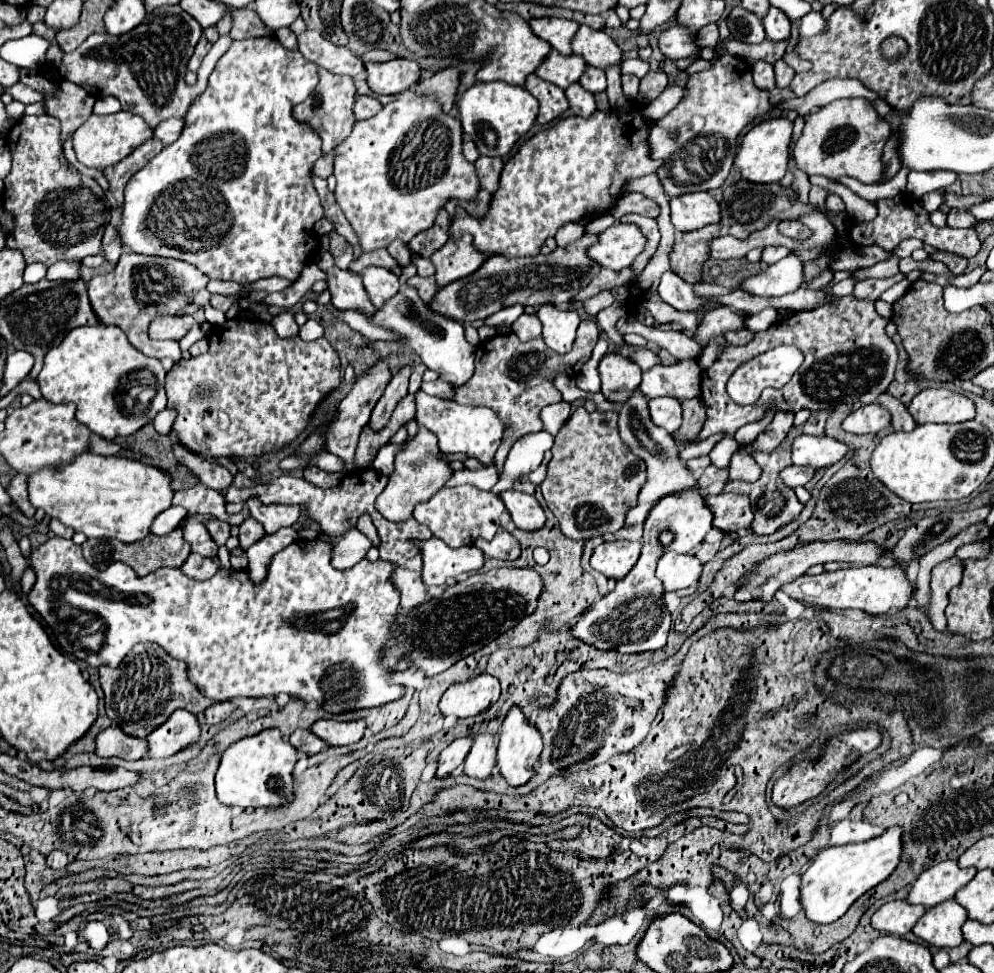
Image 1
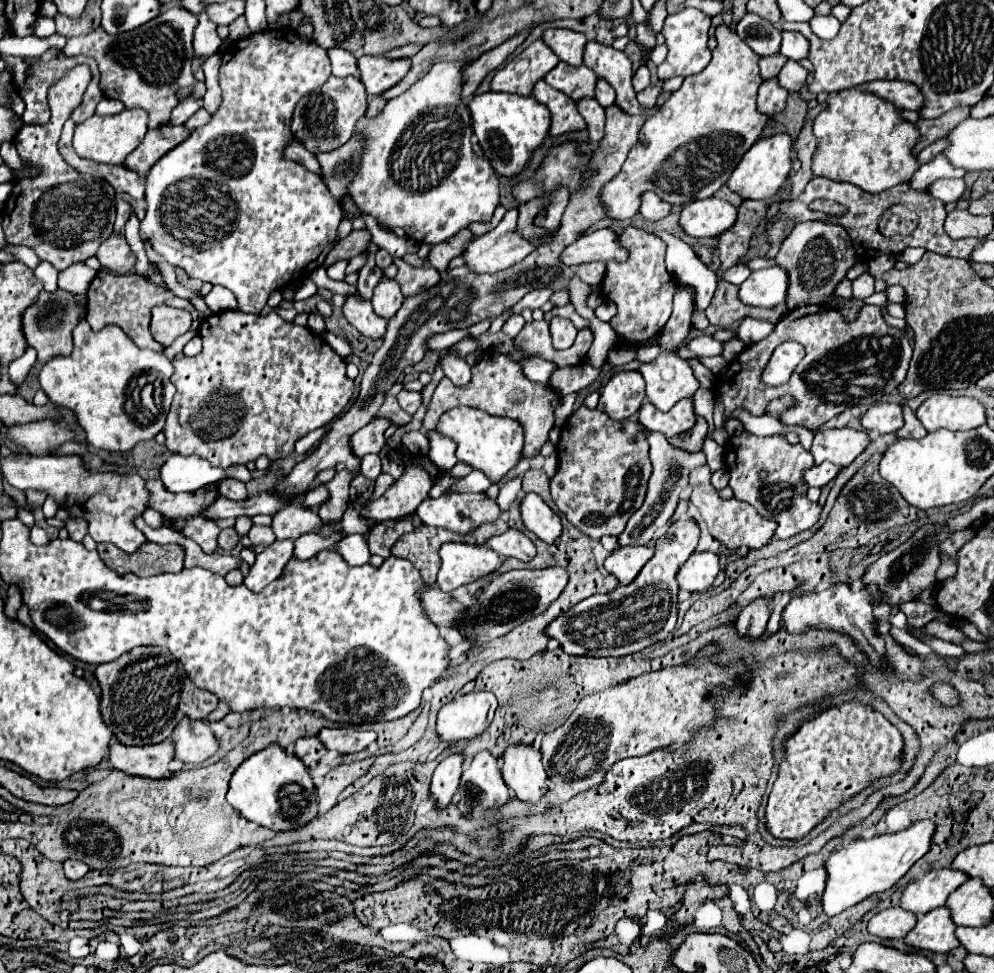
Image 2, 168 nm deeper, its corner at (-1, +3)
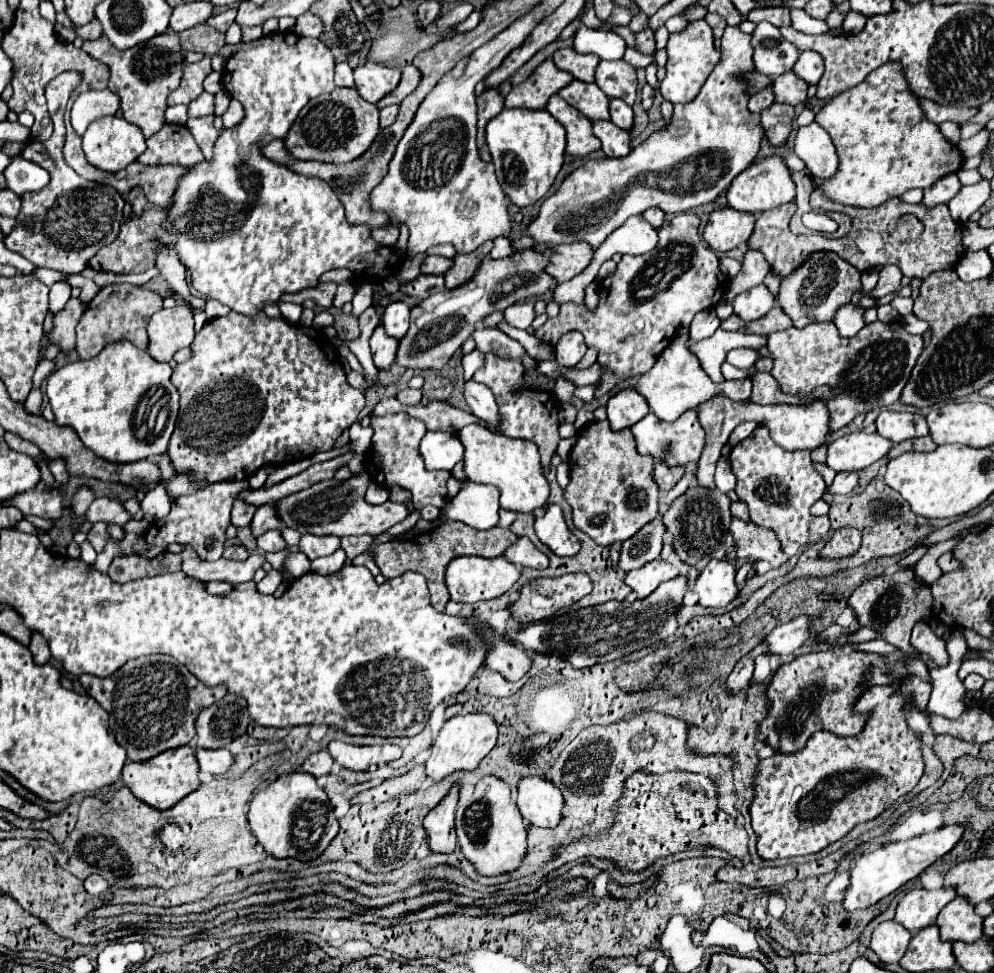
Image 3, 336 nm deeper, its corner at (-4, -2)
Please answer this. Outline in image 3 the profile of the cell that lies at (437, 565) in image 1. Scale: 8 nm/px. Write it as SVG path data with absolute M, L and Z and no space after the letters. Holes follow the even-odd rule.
M457 557L447 567L447 587L451 593L451 601L459 603L477 603L489 601L505 595L521 577L521 569L509 563L505 557L485 559L485 557Z

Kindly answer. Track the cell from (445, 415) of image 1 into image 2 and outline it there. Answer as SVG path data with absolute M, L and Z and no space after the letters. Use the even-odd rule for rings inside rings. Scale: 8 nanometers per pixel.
M458 406L444 412L434 430L456 442L456 458L460 462L482 470L494 484L500 482L500 478L520 460L520 450L524 442L522 426L506 416L490 416L488 412L480 412L480 408Z

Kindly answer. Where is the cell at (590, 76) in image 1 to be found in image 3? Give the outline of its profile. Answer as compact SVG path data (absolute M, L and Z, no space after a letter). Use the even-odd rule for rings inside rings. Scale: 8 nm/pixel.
M611 99L611 121L619 127L619 129L625 129L625 131L631 131L633 125L635 125L635 115L633 115L633 109L621 101L621 99Z

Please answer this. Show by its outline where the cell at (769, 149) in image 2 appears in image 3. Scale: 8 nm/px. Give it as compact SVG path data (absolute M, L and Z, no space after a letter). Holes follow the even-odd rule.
M777 155L749 165L741 175L733 179L731 187L727 189L729 207L733 207L735 211L745 211L745 213L761 213L761 211L791 203L793 199L795 199L795 185L791 179L791 171L783 163L783 159Z

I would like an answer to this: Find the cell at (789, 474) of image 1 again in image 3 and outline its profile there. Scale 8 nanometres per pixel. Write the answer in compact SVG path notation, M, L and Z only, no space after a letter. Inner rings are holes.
M839 473L831 485L831 493L849 495L859 483L859 473Z

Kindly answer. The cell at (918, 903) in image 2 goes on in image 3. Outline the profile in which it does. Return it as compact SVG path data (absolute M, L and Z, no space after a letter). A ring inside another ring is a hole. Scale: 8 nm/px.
M913 889L899 901L893 921L901 923L911 935L915 935L919 929L933 925L941 909L955 897L957 893L953 889Z

